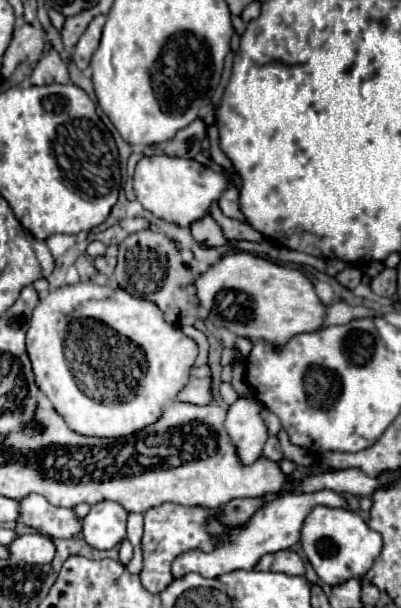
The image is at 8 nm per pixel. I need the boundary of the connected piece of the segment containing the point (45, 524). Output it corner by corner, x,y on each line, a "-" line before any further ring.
30,494
30,498
20,500
20,506
22,506
20,520
30,528
36,528
52,538
72,538
80,534
82,524
72,508
70,510
56,508
38,494

